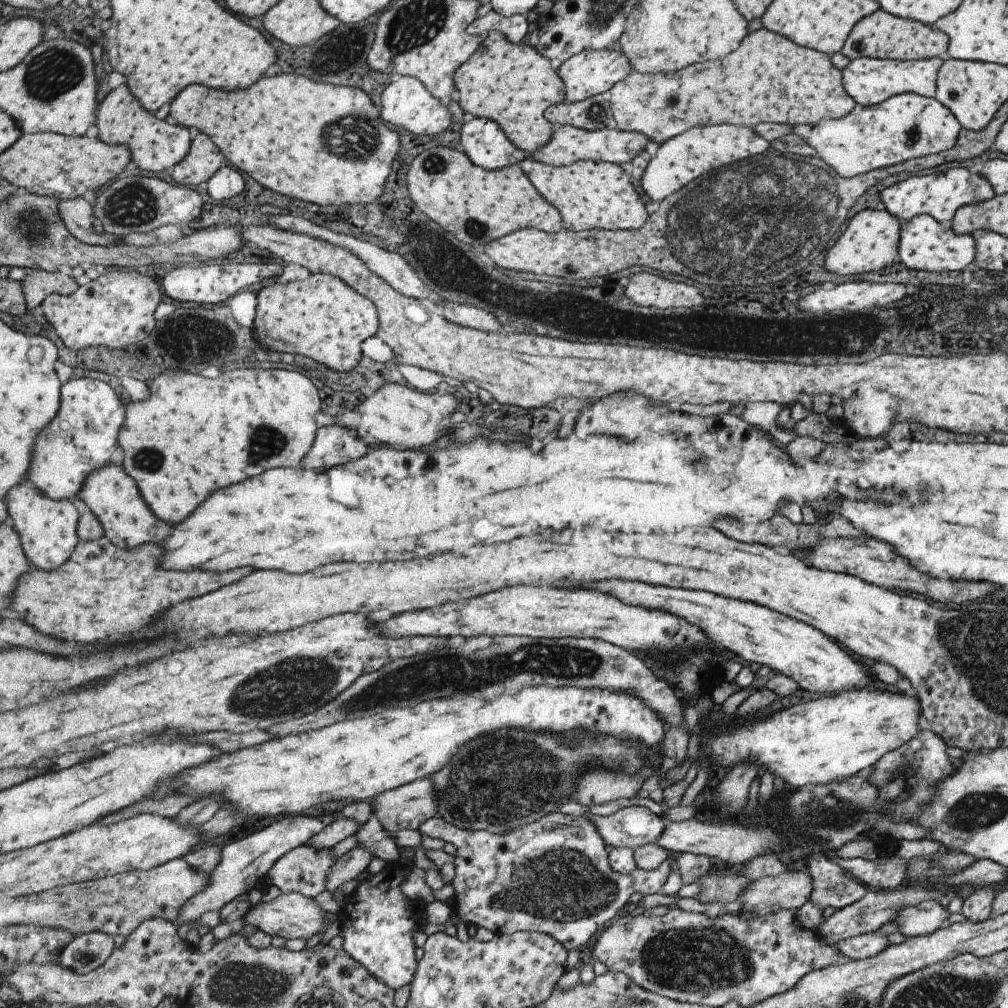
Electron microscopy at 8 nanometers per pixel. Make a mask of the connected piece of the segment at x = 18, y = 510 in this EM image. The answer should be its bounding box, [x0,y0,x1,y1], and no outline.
[5,479,81,570]

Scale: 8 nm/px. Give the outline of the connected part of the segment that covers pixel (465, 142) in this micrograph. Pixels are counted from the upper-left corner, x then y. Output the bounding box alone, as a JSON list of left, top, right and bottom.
[461,117,527,171]

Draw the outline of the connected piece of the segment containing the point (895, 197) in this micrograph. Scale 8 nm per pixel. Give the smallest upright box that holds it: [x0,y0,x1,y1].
[880,166,994,224]

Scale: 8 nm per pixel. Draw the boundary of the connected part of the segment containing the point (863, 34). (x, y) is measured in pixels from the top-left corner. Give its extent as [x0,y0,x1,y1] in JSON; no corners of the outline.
[840,8,948,61]

